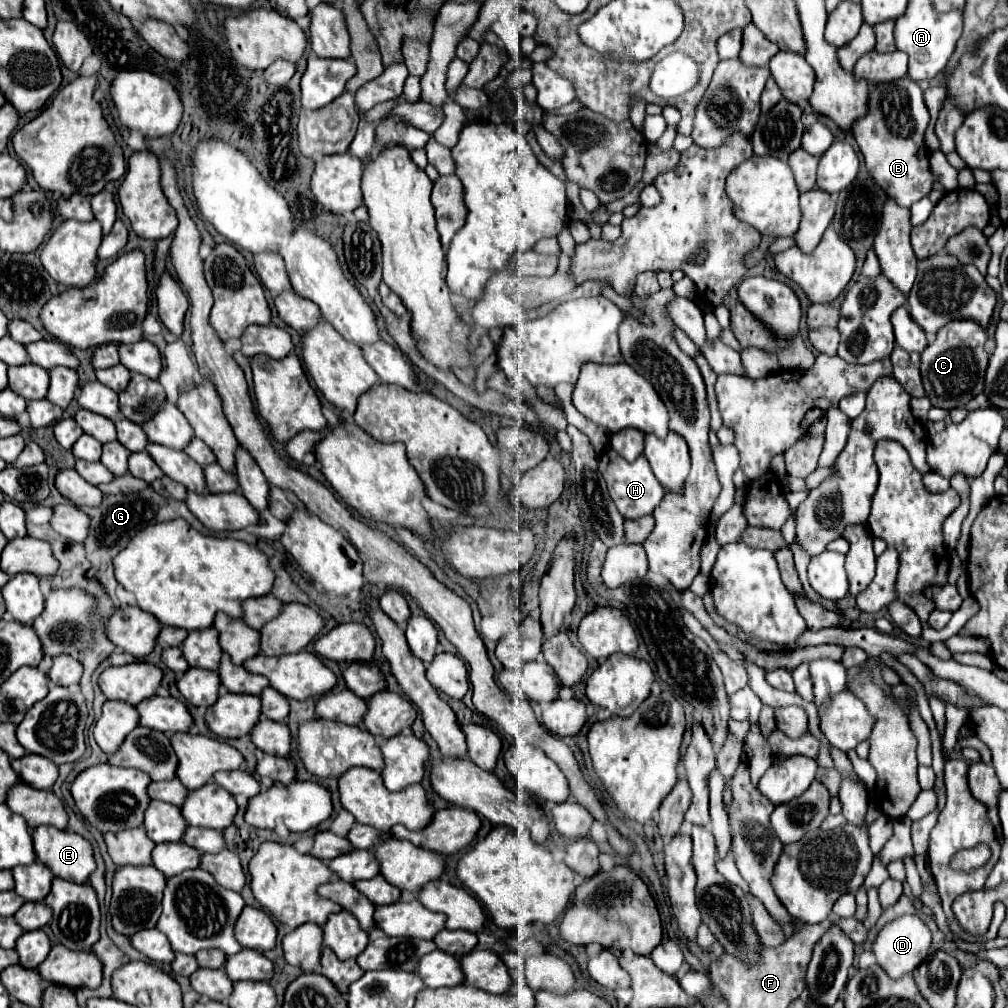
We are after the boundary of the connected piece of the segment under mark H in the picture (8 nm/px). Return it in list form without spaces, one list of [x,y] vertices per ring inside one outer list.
[[[605,449],[599,455],[599,471],[607,481],[607,489],[609,495],[615,503],[615,507],[619,509],[619,513],[625,519],[639,519],[643,515],[651,515],[653,509],[657,507],[657,503],[663,499],[665,489],[661,487],[661,483],[657,481],[657,477],[653,475],[649,461],[645,459],[645,455],[641,455],[639,459],[635,459],[633,463],[627,463],[625,459],[621,459],[621,455],[617,455],[613,449]]]

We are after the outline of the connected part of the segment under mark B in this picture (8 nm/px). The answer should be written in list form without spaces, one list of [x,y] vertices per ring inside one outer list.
[[[901,77],[893,83],[873,85],[869,93],[869,113],[855,121],[853,137],[863,153],[865,167],[875,183],[893,197],[901,207],[911,207],[915,201],[927,197],[937,181],[925,155],[925,129],[929,111],[923,101],[919,83]]]

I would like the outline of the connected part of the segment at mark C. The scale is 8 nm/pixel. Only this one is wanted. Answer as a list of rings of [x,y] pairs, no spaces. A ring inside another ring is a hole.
[[[951,321],[937,331],[937,339],[921,353],[923,387],[935,407],[963,407],[983,391],[983,379],[989,361],[983,347],[985,341],[987,333],[975,321]]]

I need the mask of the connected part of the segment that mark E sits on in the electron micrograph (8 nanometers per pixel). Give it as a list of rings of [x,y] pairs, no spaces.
[[[43,825],[33,831],[33,845],[37,859],[45,863],[55,877],[71,883],[85,883],[95,871],[93,847],[77,833]]]

